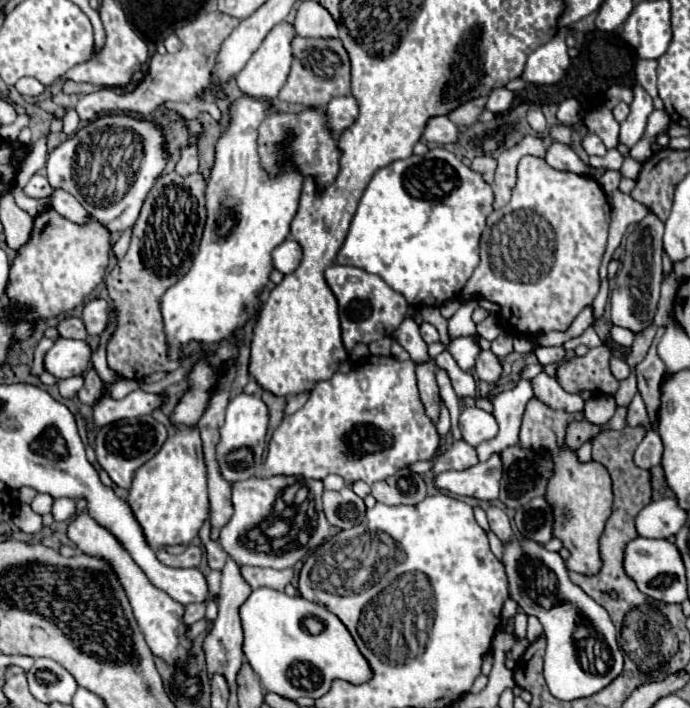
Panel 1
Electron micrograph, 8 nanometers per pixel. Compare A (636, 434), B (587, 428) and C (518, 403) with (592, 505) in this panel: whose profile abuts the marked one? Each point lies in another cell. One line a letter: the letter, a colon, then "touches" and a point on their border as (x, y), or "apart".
A: touches (604, 526)
B: touches (565, 434)
C: touches (522, 418)

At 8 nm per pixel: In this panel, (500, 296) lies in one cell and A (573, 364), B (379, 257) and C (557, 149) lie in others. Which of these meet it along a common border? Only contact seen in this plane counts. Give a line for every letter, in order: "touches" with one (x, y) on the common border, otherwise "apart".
A: apart
B: touches (478, 254)
C: touches (564, 169)

